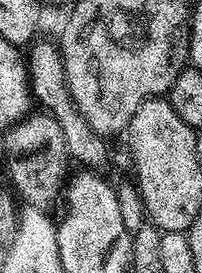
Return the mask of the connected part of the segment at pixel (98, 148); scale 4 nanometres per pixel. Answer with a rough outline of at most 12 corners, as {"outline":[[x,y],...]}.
{"outline":[[33,40],[28,84],[39,108],[58,119],[69,158],[100,167],[105,138],[78,111],[60,50]]}

